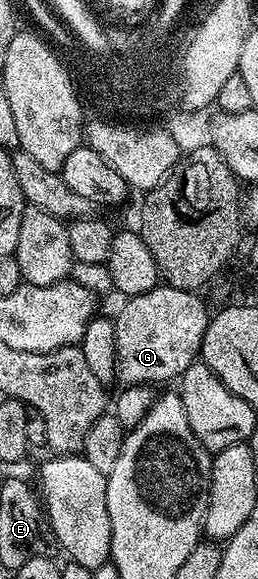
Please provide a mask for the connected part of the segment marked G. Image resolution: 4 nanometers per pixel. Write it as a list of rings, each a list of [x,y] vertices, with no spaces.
[[[158,286],[154,290],[146,290],[146,294],[129,297],[124,304],[114,316],[116,380],[121,385],[157,386],[163,380],[175,381],[191,364],[197,363],[210,319],[210,311],[200,294]]]

